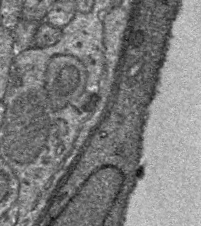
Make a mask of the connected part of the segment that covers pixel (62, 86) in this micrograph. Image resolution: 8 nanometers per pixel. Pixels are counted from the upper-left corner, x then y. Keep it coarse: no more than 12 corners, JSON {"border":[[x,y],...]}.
{"border":[[53,56],[46,71],[50,106],[59,110],[84,91],[76,57]]}

